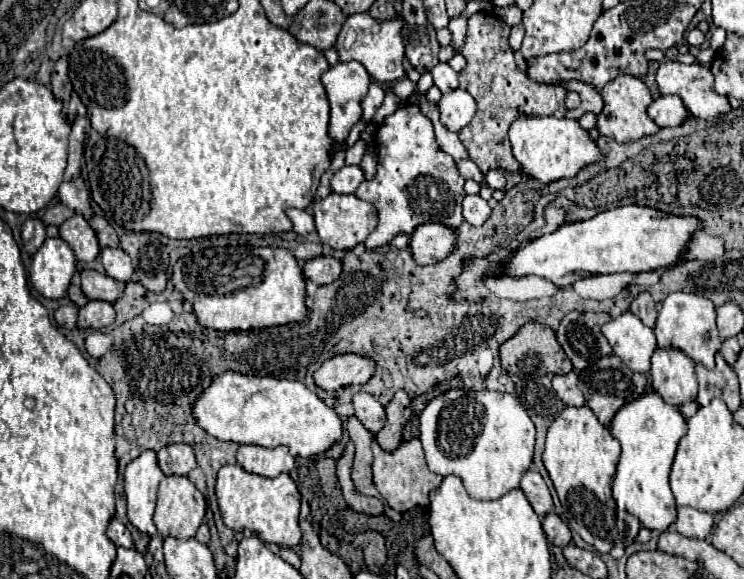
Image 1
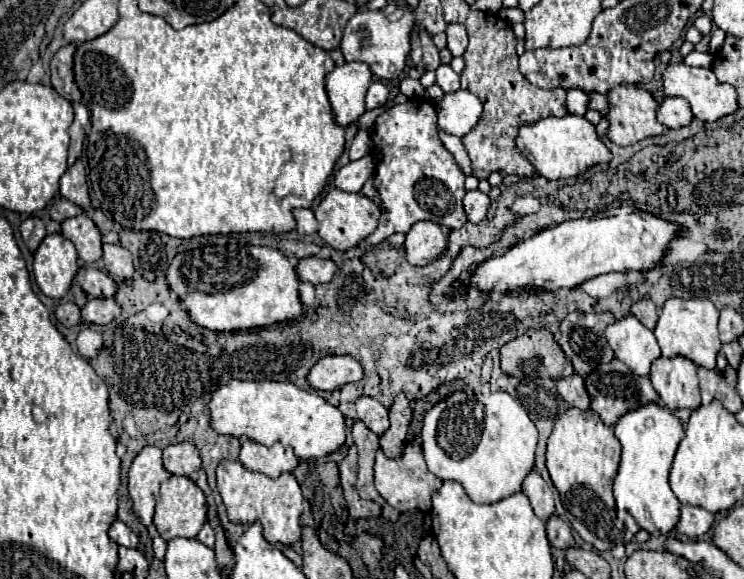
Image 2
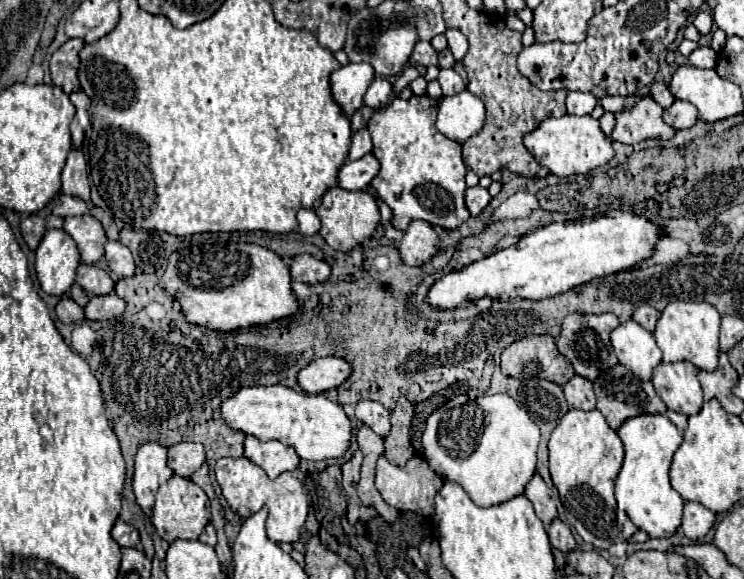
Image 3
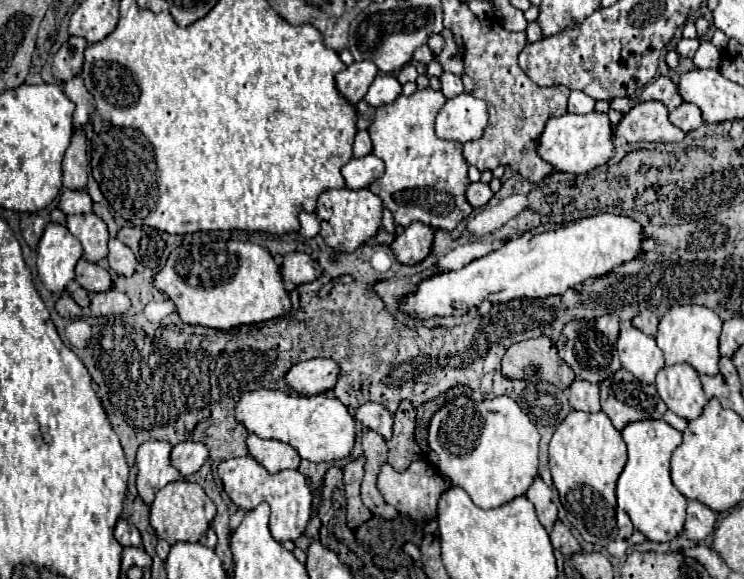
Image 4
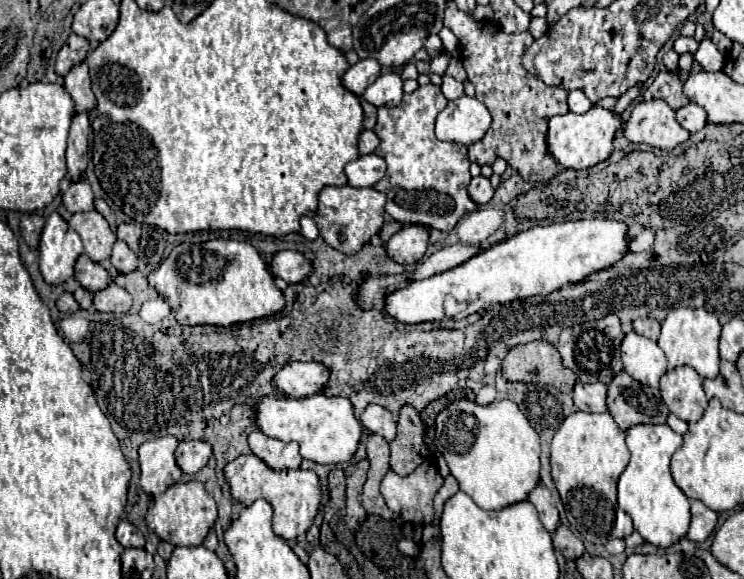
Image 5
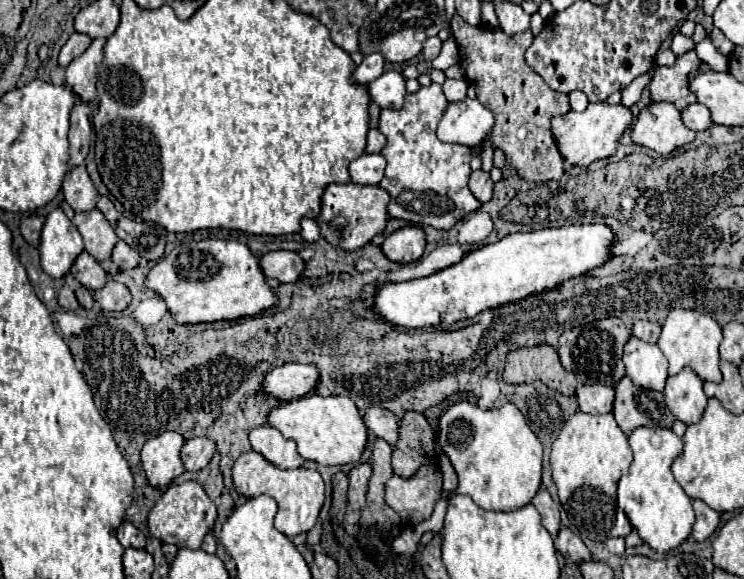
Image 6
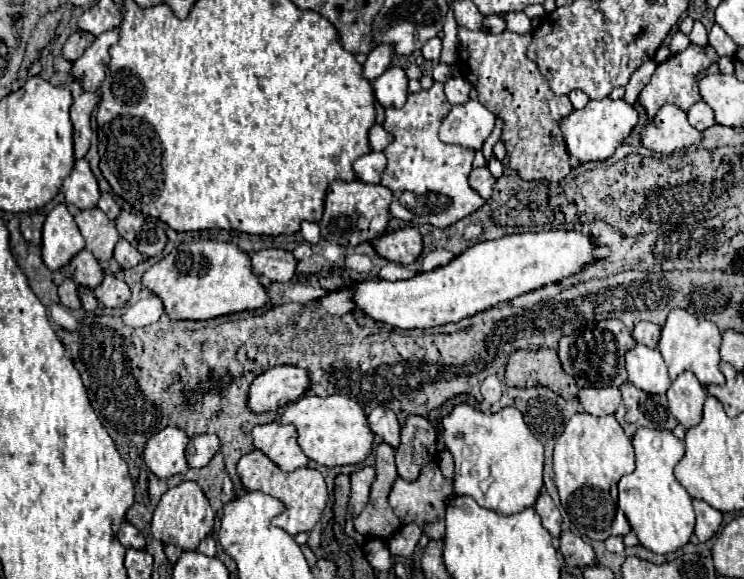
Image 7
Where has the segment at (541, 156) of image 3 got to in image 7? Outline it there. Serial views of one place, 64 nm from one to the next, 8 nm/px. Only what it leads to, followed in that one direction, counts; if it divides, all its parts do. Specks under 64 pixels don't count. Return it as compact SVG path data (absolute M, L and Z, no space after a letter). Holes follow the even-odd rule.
M590 100L582 110L574 110L568 118L560 122L560 130L566 138L568 152L578 162L592 162L592 160L608 160L614 150L630 136L634 126L638 124L638 112L626 100Z

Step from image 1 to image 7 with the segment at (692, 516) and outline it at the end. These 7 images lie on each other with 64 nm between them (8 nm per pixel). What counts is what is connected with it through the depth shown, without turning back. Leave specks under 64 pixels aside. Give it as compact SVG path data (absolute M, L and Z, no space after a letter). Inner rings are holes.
M694 500L694 512L696 512L696 536L700 542L706 542L718 532L722 524L722 512L714 510L702 500Z

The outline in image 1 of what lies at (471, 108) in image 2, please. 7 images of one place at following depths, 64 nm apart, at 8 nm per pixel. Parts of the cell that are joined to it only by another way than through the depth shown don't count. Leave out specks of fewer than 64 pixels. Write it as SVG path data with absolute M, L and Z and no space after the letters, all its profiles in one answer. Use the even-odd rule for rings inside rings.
M458 88L442 94L442 100L438 102L438 110L440 110L440 122L450 132L460 132L474 118L476 100L466 90Z

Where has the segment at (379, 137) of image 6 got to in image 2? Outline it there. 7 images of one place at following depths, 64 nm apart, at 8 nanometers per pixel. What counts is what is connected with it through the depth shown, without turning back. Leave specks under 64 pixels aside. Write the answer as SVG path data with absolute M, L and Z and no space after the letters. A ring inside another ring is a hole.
M358 130L358 134L356 134L354 142L352 142L350 150L348 150L348 156L350 156L350 160L360 160L362 156L370 154L370 150L372 150L370 132L368 132L368 130Z

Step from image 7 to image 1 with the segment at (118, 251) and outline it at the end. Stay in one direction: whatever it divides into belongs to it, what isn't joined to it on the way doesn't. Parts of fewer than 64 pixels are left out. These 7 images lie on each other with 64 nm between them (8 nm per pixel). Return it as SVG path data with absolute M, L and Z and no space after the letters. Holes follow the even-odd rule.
M102 248L102 264L106 274L118 282L128 282L134 272L132 260L122 248Z

